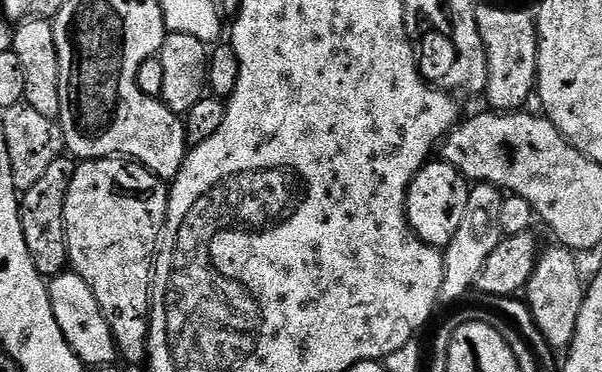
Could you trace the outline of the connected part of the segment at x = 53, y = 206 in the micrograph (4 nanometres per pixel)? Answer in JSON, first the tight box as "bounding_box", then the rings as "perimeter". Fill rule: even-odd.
{"bounding_box":[19,157,77,277],"perimeter":[[[64,157],[53,161],[33,189],[22,192],[19,216],[25,233],[25,245],[33,257],[33,265],[44,277],[62,275],[68,270],[67,230],[65,229],[65,201],[69,185],[73,181],[77,163],[74,158]]]}

